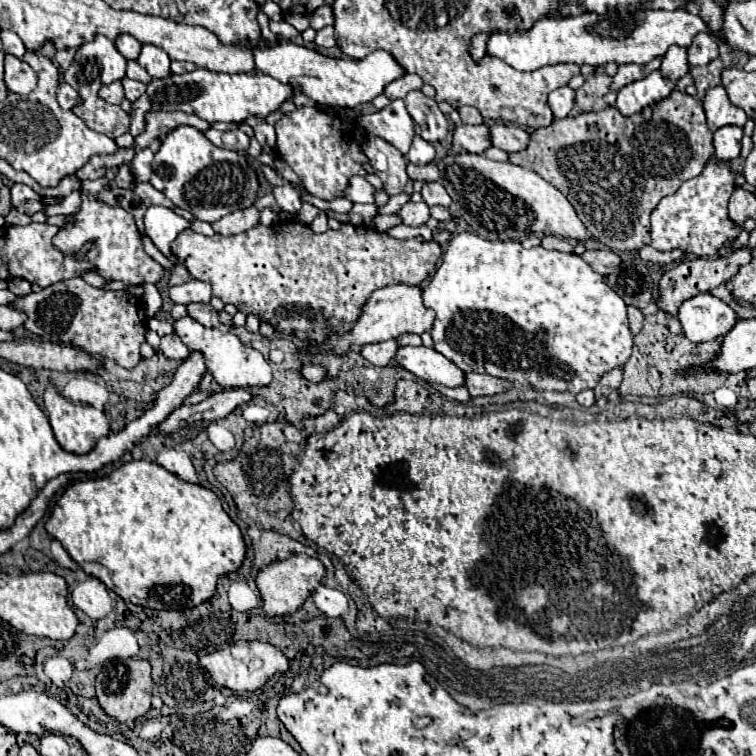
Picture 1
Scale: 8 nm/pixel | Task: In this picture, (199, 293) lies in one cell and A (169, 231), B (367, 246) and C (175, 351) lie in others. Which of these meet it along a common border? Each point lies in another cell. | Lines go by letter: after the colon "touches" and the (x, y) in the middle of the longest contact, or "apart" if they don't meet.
A: apart
B: touches (204, 281)
C: apart

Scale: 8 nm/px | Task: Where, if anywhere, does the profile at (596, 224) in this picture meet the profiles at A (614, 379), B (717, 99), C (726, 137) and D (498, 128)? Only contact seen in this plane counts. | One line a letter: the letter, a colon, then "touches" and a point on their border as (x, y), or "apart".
A: apart
B: touches (705, 117)
C: touches (713, 144)
D: touches (524, 147)

